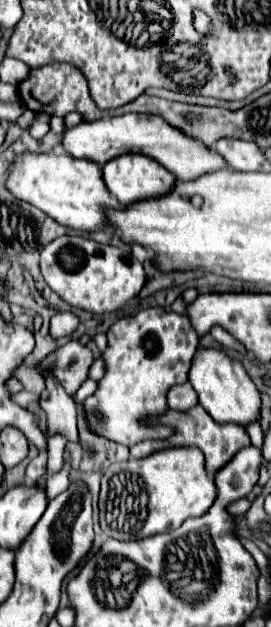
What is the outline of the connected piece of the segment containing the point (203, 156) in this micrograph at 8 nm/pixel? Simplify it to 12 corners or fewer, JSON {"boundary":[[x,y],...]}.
{"boundary":[[160,116],[82,122],[62,148],[100,166],[144,154],[178,180],[226,168]]}

